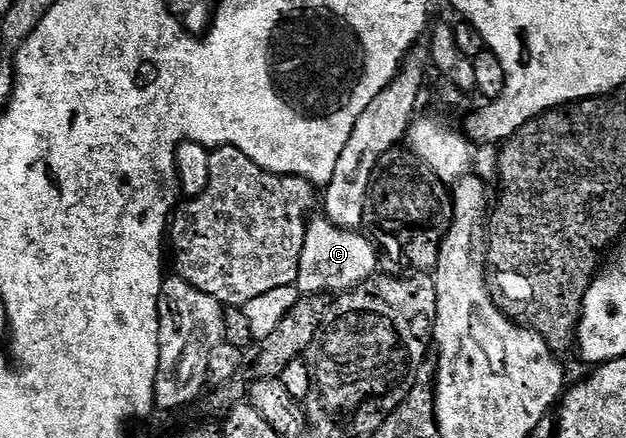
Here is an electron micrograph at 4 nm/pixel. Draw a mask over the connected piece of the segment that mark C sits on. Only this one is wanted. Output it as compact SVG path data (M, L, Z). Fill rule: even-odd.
M325 216L314 218L308 222L298 276L294 283L301 295L339 296L355 290L377 273L378 250L371 238L356 230L340 229Z

